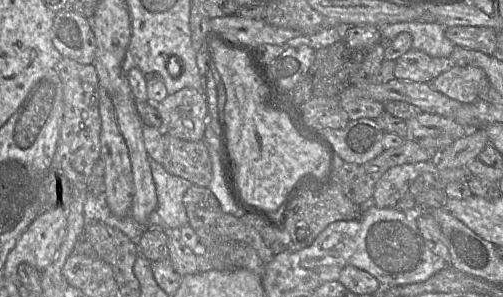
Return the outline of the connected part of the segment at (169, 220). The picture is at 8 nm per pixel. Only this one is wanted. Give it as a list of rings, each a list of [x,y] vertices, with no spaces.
[[[151,160],[151,172],[156,187],[157,207],[150,214],[149,228],[161,228],[165,232],[177,233],[188,225],[188,217],[183,204],[191,182],[169,174],[162,164]]]

